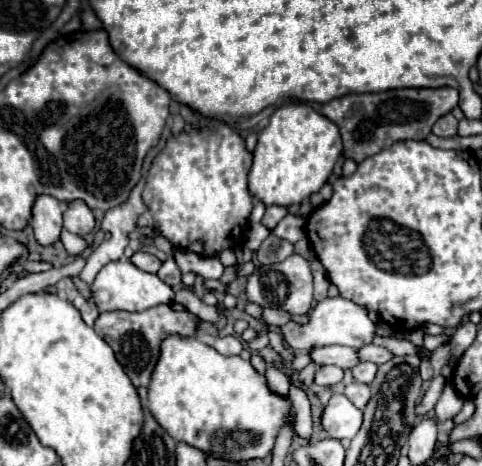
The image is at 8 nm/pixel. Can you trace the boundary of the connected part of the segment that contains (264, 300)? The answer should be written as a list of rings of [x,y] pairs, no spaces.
[[[290,254],[280,264],[270,264],[270,266],[256,268],[248,276],[246,296],[248,296],[248,302],[254,302],[258,306],[280,308],[280,310],[290,312],[290,314],[308,314],[310,304],[312,304],[312,270],[310,270],[310,262],[306,258],[302,258],[300,254]]]

